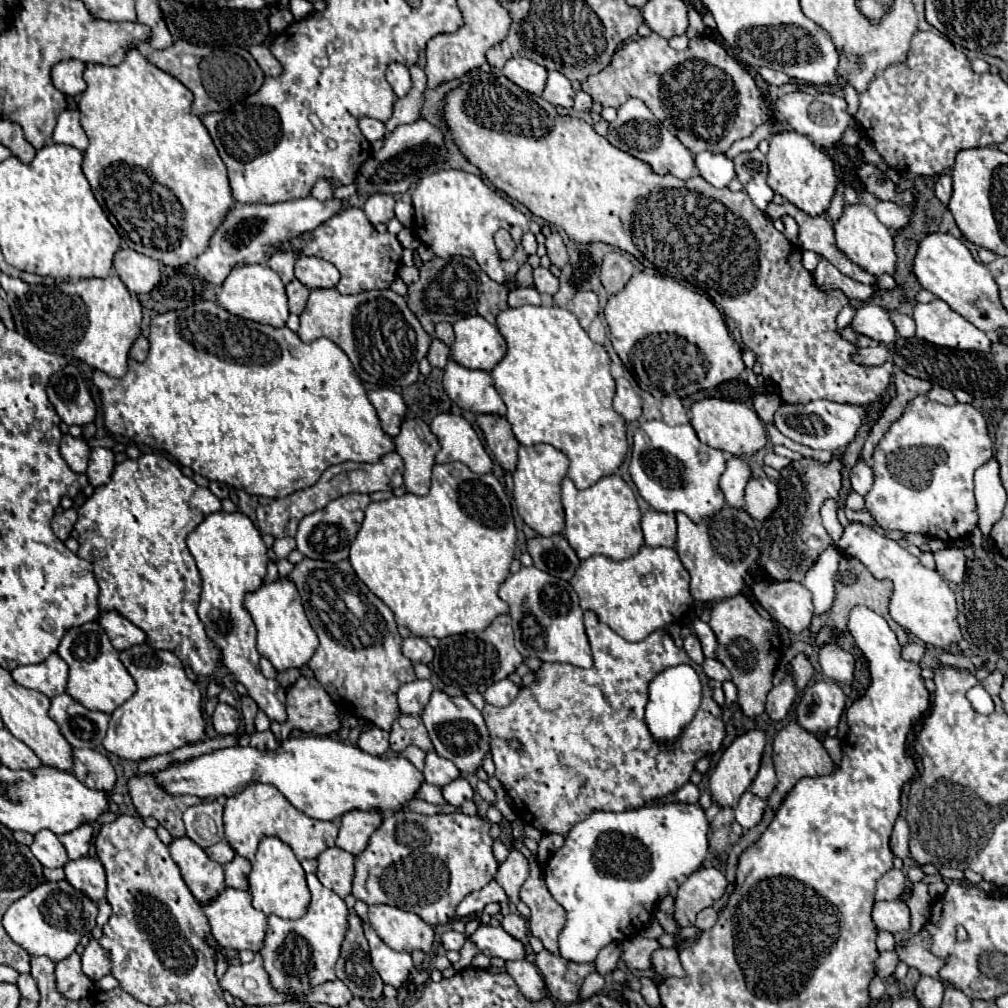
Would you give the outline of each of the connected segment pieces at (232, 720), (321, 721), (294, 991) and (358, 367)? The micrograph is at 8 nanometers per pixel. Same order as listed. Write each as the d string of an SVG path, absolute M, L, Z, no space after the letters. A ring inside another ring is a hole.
M216 703L214 715L212 715L212 725L216 733L230 735L238 729L238 723L240 723L240 715L234 707L230 707L228 703Z
M300 677L292 687L288 687L286 691L286 713L288 713L288 719L286 721L272 721L272 727L270 731L274 733L276 741L282 743L290 737L290 733L294 729L298 731L304 731L304 733L314 733L314 735L330 735L330 733L336 733L340 729L340 717L336 715L336 705L334 701L330 699L330 695L324 691L324 687L312 677Z
M314 873L306 875L306 879L308 879L308 889L312 893L308 911L296 921L286 921L276 915L268 915L268 931L258 951L264 959L264 969L268 973L272 989L292 999L296 997L302 999L318 985L336 981L334 965L340 955L340 945L346 933L344 901L334 891L322 887L322 883Z
M312 289L306 309L300 315L298 337L304 343L328 337L352 361L356 375L380 389L402 389L418 379L418 363L428 355L430 335L418 317L408 309L404 297L392 289L342 295L336 289Z

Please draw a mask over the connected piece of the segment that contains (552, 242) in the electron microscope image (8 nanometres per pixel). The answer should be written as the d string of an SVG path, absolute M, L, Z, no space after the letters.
M552 233L550 237L546 237L546 251L548 251L548 257L550 257L552 265L562 269L568 263L566 245L564 245L564 241L562 241L562 237L558 233Z

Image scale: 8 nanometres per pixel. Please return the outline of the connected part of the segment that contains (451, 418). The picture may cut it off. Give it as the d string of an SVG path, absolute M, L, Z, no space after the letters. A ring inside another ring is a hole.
M452 413L436 415L430 423L430 429L438 437L442 447L436 455L436 463L460 461L474 473L492 471L492 459L488 457L482 441L464 417Z

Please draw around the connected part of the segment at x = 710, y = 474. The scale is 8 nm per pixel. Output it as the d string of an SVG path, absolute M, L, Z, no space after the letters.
M644 421L634 433L630 477L642 499L658 513L682 511L694 523L718 513L724 505L718 485L724 469L724 453L700 443L692 425L670 427L664 421Z

